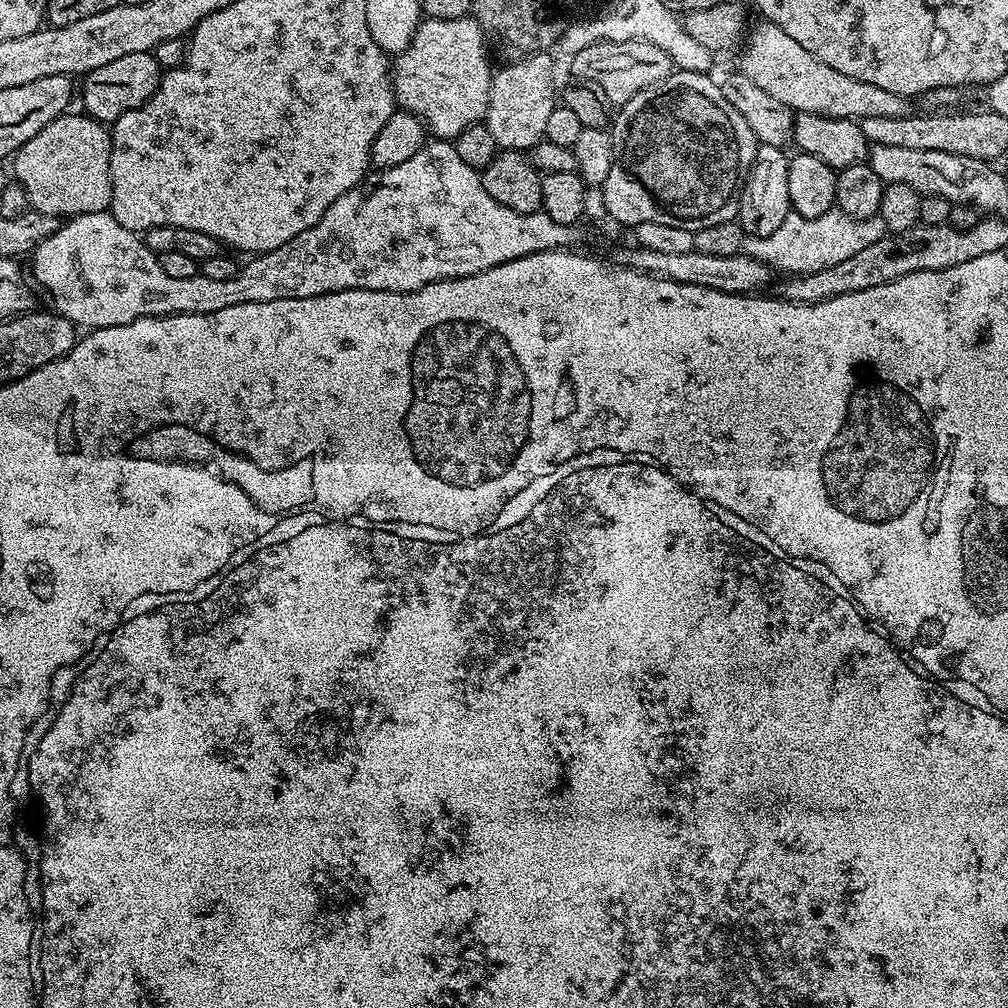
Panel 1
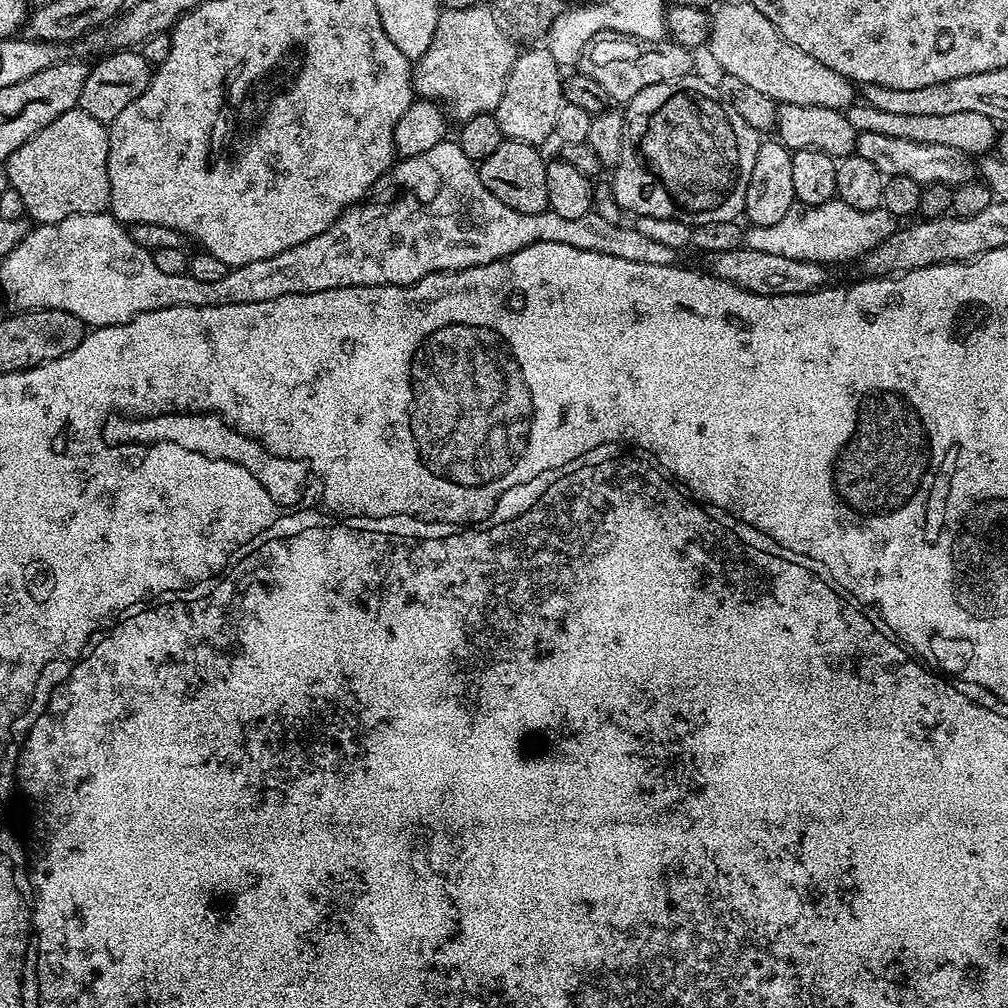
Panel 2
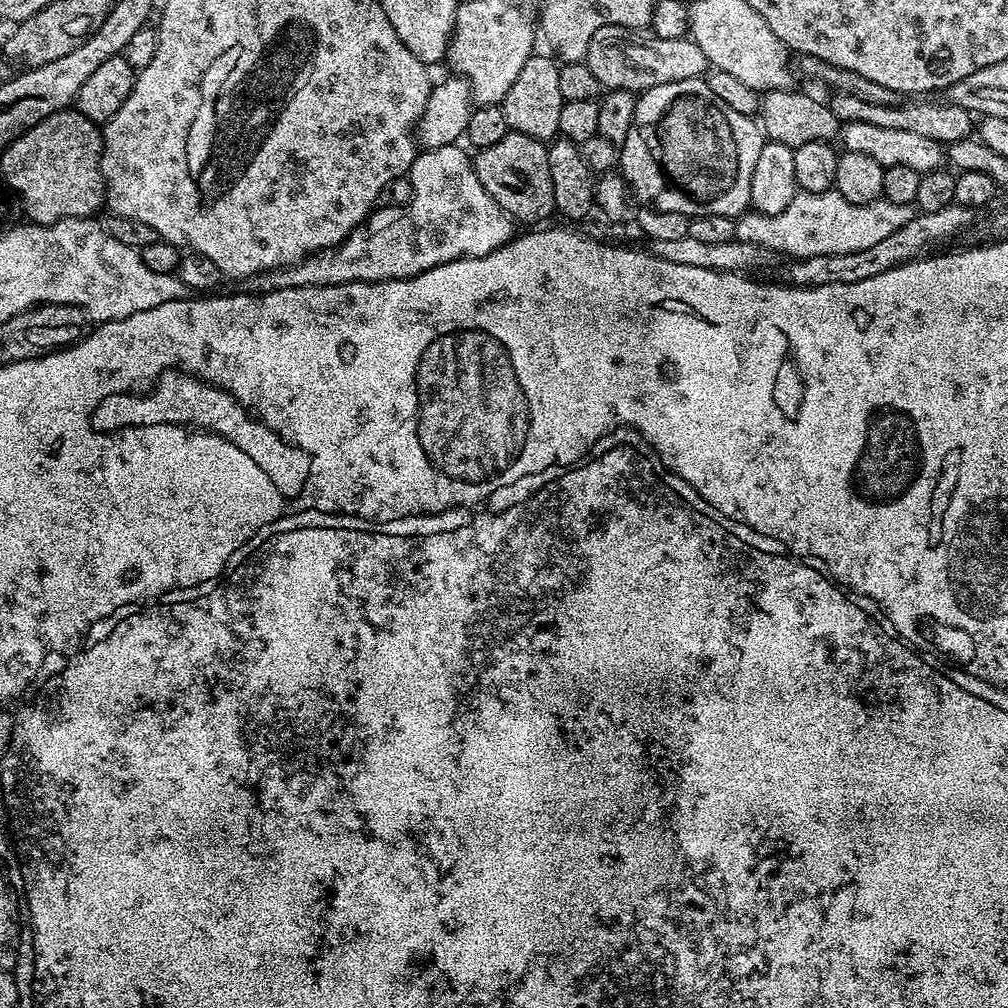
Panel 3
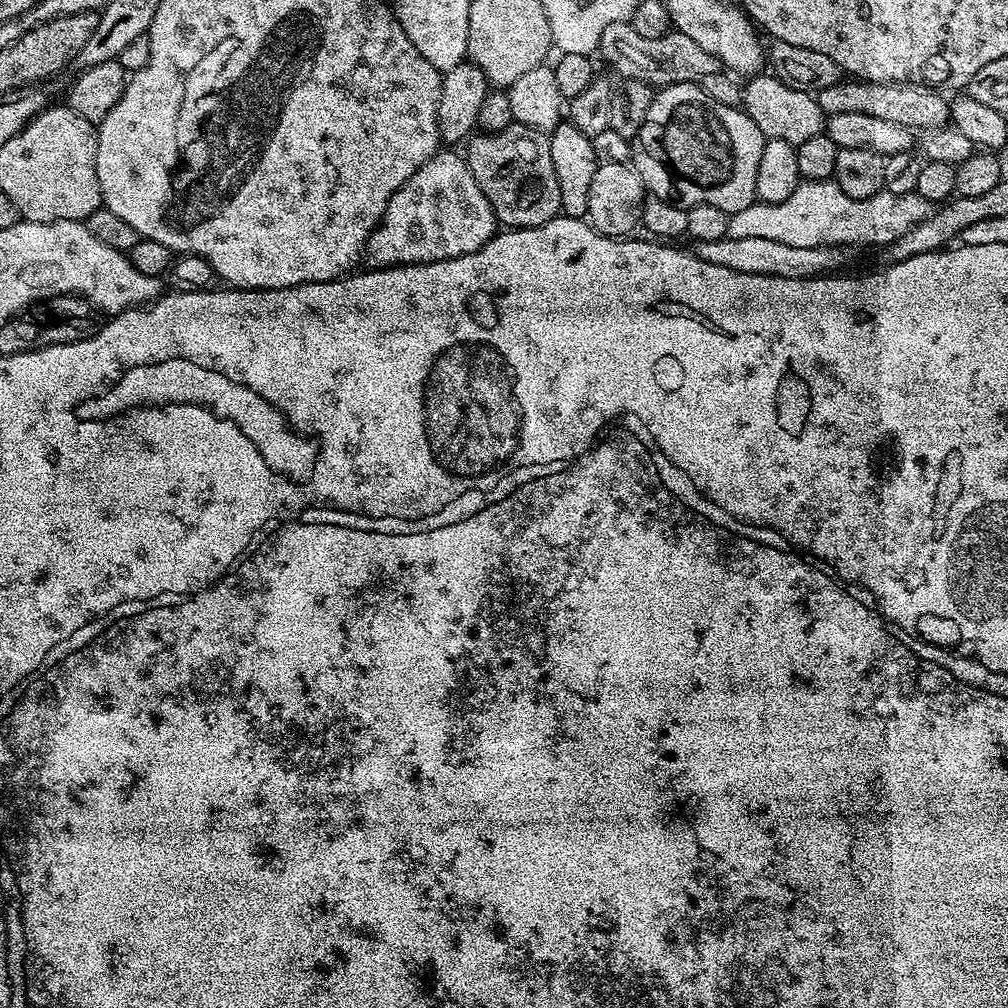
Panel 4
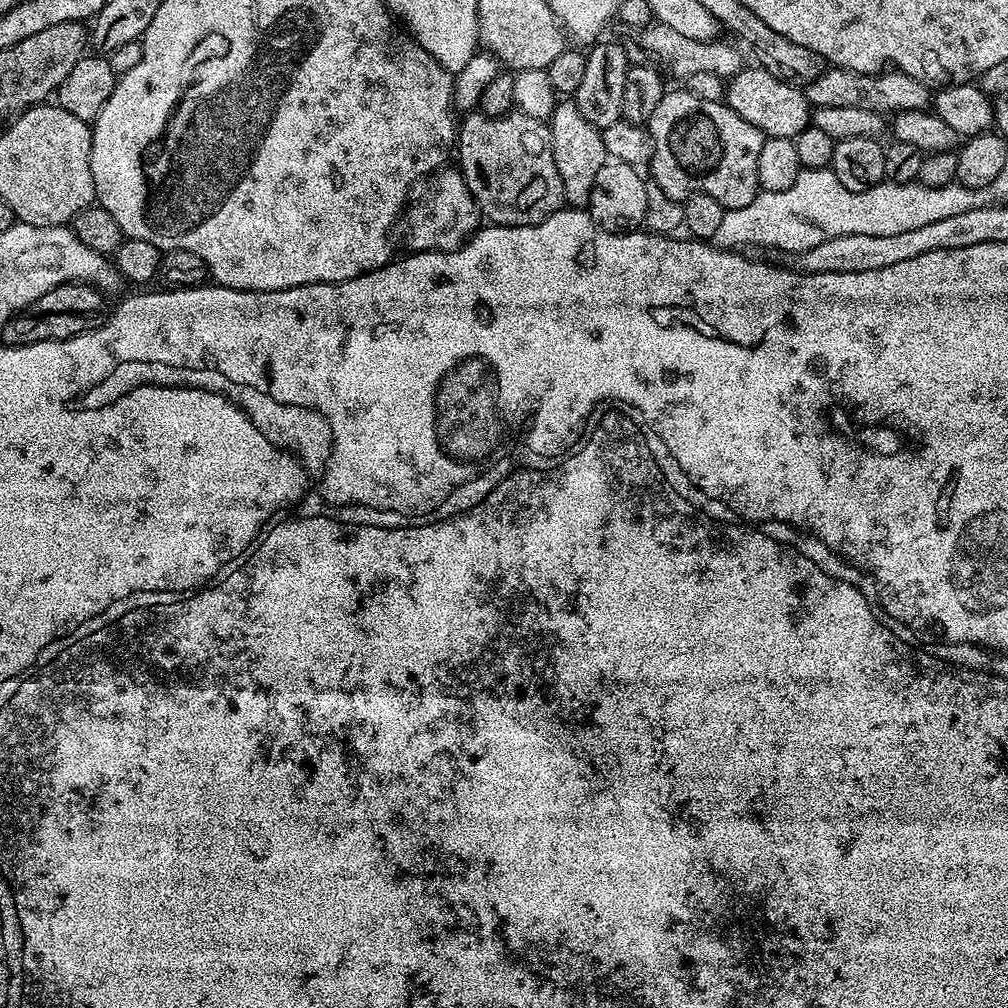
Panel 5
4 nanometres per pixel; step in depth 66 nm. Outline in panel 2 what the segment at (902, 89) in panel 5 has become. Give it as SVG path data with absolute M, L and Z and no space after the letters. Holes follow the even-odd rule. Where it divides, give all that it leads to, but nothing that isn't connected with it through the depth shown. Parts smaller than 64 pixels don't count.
M863 102L853 103L846 115L850 126L859 134L886 134L889 138L906 138L910 142L926 142L938 146L950 146L959 152L966 152L972 158L991 153L996 147L998 135L997 121L986 114L974 114L962 110L962 114L890 114L883 110L874 110L874 106Z

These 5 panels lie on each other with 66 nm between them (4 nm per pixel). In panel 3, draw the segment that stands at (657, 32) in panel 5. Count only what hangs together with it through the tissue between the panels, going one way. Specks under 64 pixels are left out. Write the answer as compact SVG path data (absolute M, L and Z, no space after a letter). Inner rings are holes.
M615 26L599 28L595 32L588 44L586 63L601 86L608 90L626 90L639 94L666 82L694 80L709 71L710 65L706 54L702 54L702 46L698 46L692 39L645 36L639 31Z

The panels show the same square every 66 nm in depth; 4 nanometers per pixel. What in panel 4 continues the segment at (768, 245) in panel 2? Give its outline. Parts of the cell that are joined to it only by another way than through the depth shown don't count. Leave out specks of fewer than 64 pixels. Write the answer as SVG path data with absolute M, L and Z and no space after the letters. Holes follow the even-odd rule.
M804 180L790 198L777 204L755 203L728 217L728 235L732 238L771 238L790 246L849 246L877 244L883 246L900 238L918 222L932 215L934 206L918 193L890 194L883 191L870 198L850 198L842 194L832 180Z

